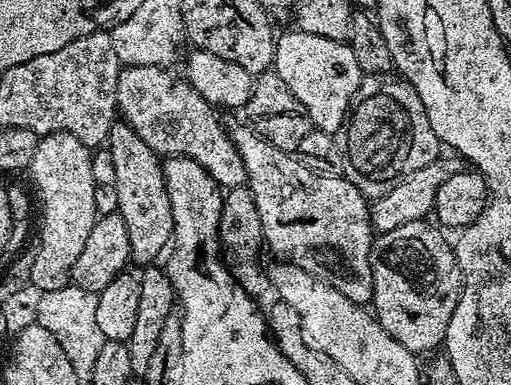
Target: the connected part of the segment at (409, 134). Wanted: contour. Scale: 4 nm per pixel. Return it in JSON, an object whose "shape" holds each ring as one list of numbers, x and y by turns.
{"shape":[[364,75,360,78,360,86,356,92,355,102,350,110,350,116,346,122,346,134,348,133,348,142,343,142,344,151,344,176,348,178,350,183,354,183,354,187,358,187,358,191,362,191,365,197,375,199,386,195,386,191,390,191,390,187,394,187,402,179,406,179,410,175,414,175,414,171,426,167,426,163,434,163,434,159,441,156,442,143,438,139,438,135,434,135,434,127,430,127,430,119,426,115,426,107,422,103,422,99,418,95,416,88,407,81,396,75]]}

